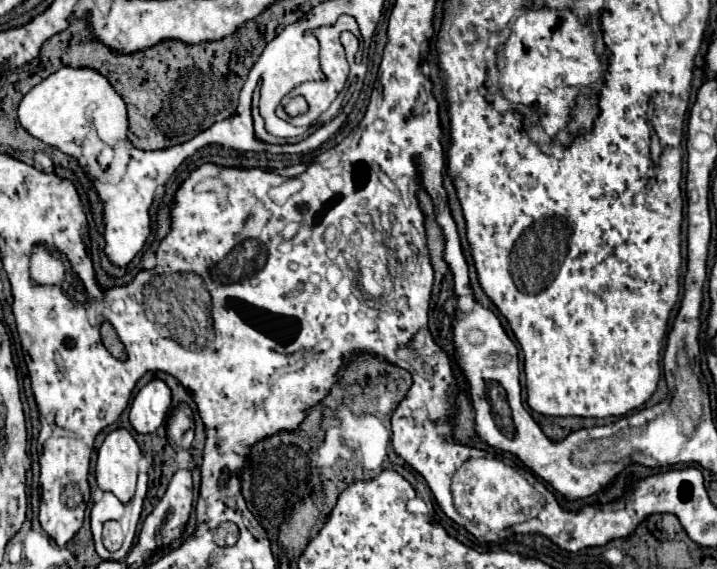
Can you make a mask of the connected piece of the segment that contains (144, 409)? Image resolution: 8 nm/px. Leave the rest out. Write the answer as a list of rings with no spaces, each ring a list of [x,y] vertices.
[[[154,379],[144,385],[130,405],[130,423],[136,433],[156,431],[166,421],[170,403],[170,389],[164,381]]]

